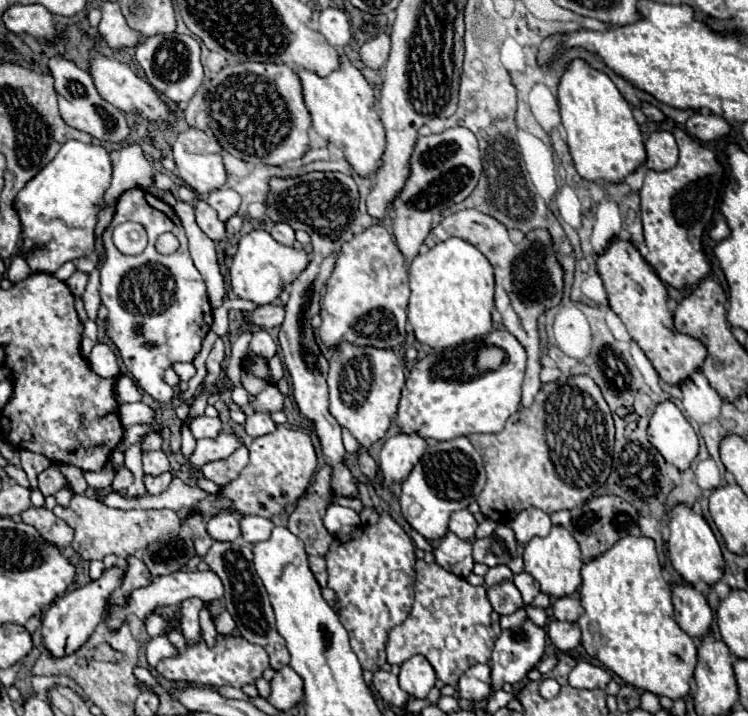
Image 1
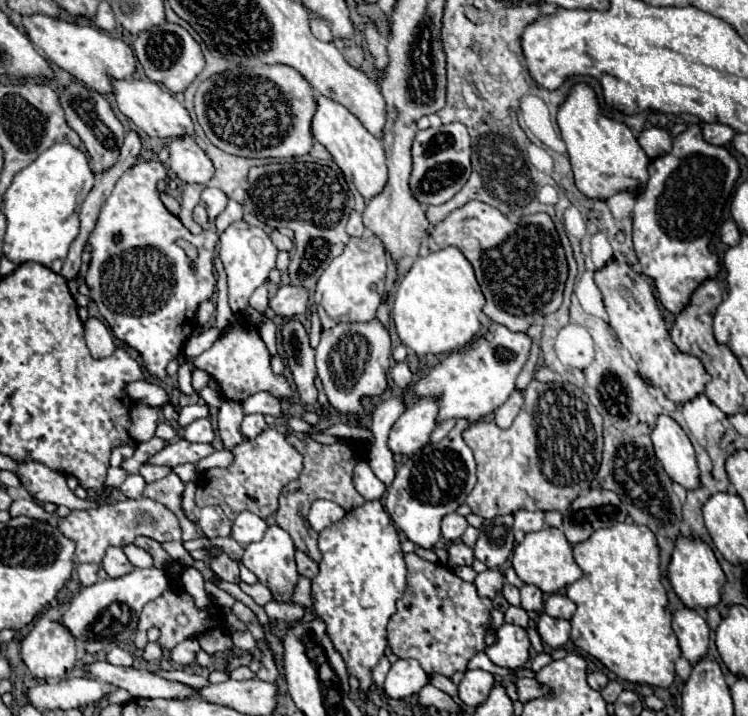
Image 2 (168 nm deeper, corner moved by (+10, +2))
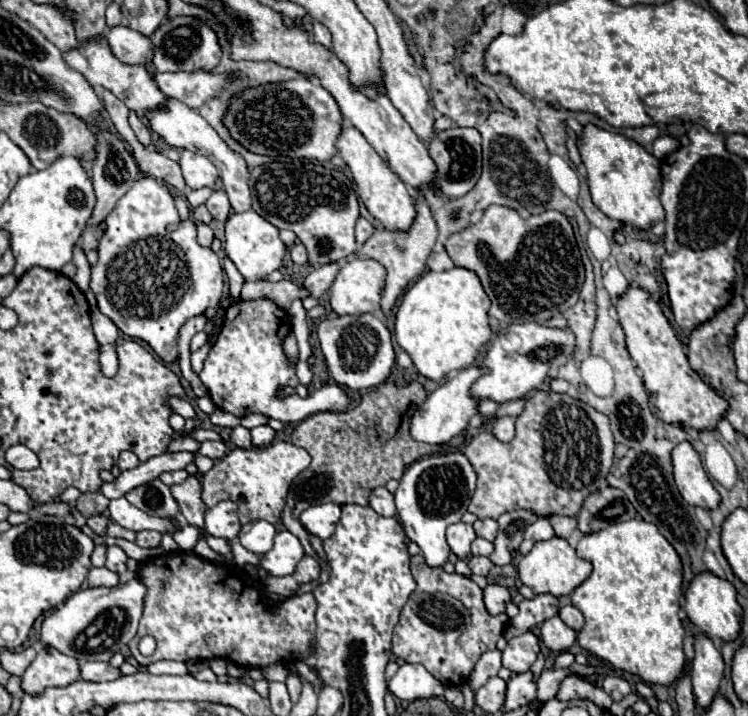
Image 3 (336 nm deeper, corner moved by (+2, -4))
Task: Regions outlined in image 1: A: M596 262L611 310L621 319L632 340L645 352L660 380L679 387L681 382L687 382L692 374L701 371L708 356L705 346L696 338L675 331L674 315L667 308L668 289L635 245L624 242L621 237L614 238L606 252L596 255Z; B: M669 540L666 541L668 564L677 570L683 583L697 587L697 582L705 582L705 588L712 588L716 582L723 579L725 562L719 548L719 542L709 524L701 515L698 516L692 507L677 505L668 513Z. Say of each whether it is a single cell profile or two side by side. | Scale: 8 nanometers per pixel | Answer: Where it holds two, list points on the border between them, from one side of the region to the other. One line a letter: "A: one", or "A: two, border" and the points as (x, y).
A: one
B: one

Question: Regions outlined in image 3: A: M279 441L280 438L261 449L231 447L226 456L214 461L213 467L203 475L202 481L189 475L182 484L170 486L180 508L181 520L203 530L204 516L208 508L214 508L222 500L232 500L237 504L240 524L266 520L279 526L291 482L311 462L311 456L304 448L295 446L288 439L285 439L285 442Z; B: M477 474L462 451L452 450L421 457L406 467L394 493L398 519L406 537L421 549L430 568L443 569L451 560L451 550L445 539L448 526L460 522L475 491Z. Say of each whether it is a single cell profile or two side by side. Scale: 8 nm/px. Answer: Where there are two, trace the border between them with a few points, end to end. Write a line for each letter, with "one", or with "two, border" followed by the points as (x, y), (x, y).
A: two, border (202, 481), (201, 499), (207, 508)
B: one

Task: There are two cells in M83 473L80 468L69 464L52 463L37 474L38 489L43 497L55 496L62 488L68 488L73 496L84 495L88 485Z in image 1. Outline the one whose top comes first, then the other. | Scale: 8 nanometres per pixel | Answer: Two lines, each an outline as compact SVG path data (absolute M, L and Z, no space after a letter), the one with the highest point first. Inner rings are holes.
M52 463L49 468L39 472L37 482L39 482L38 489L43 494L43 497L55 496L62 488L68 488L73 496L76 495L70 481L63 475L62 469L56 463Z
M69 464L58 465L62 469L63 475L70 481L71 487L73 488L76 495L84 495L85 490L87 490L88 485L85 482L84 472L75 466L70 466Z

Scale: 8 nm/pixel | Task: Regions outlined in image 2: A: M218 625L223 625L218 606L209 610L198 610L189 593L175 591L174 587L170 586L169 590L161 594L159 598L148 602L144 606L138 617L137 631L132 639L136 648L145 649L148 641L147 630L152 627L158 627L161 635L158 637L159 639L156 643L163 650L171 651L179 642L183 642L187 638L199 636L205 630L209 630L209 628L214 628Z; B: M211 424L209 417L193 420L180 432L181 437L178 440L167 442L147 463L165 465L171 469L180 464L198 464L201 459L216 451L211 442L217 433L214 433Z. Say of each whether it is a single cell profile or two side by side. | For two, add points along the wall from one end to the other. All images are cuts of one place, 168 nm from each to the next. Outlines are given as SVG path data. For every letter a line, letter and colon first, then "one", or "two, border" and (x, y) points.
A: one
B: two, border (181, 437), (189, 441), (210, 443)

